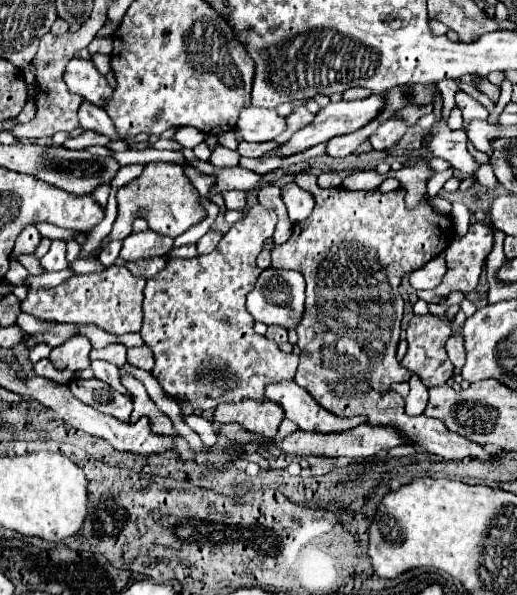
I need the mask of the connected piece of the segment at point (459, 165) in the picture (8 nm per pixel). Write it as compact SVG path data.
M438 92L433 113L436 115L436 124L434 126L440 126L440 132L428 142L428 152L438 156L438 158L448 160L454 170L470 176L470 174L474 174L478 170L480 164L474 160L474 156L466 148L466 140L468 140L466 134L462 130L452 132L446 126L446 120L441 117L442 105L442 97Z

